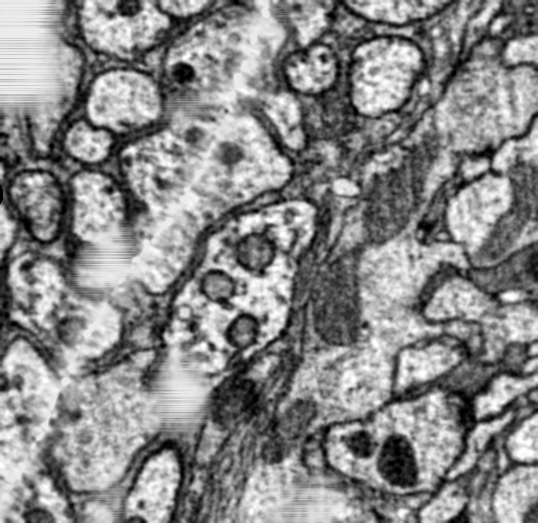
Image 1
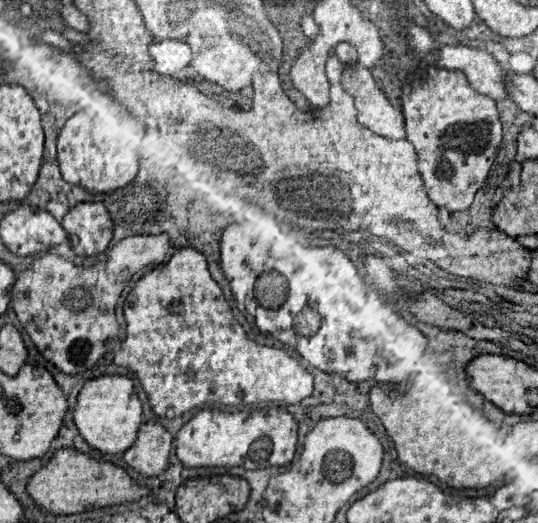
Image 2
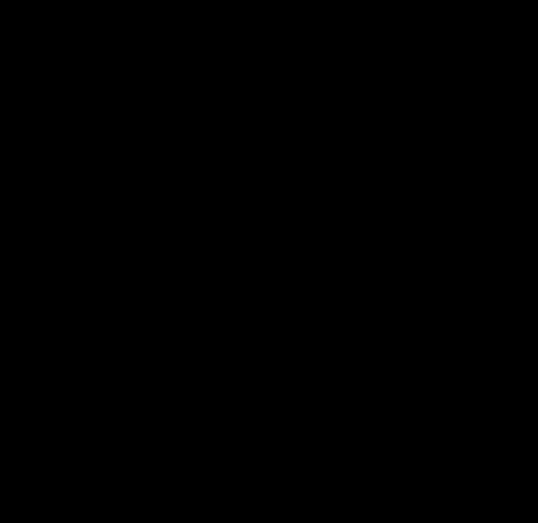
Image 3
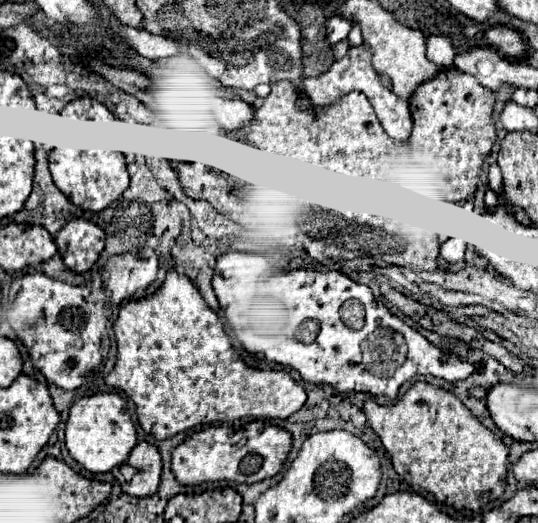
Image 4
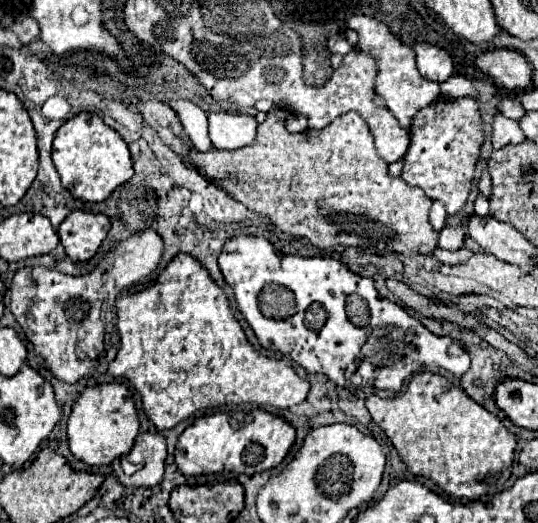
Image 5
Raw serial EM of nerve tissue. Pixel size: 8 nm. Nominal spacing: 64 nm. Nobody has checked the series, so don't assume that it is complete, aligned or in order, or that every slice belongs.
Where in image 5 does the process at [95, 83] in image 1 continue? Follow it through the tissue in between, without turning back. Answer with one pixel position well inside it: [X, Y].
[104, 423]

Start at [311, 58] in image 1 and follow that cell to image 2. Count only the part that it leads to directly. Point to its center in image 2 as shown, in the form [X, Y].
[90, 226]

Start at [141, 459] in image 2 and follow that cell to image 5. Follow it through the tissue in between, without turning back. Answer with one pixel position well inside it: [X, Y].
[150, 452]

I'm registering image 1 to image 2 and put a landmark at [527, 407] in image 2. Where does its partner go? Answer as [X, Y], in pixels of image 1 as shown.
[123, 521]

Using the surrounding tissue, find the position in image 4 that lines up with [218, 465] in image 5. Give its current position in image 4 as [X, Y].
[215, 478]

